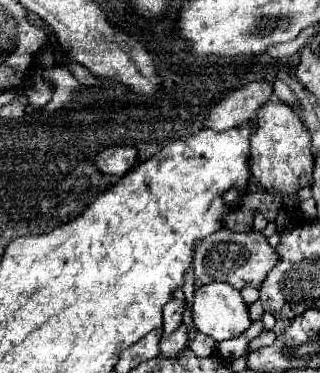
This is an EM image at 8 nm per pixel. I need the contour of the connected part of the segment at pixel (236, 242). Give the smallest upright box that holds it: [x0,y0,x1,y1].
[194,228,278,290]

